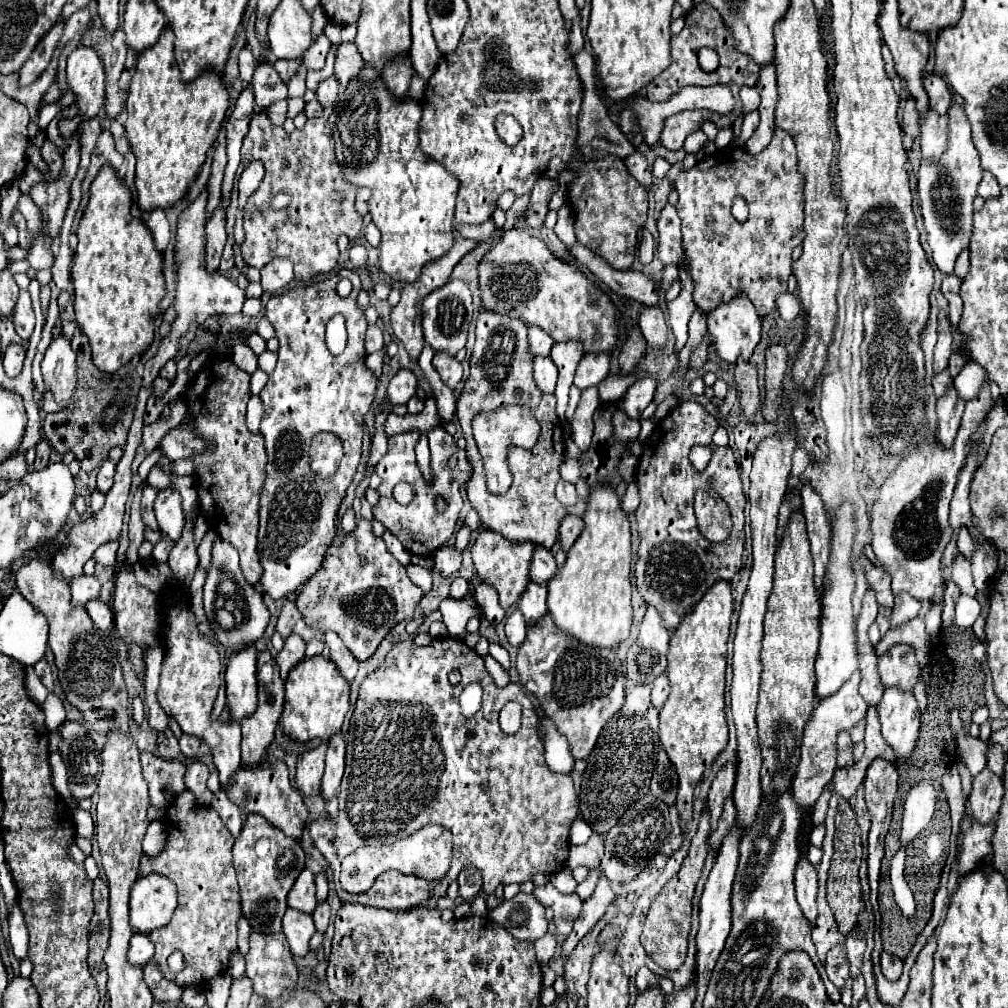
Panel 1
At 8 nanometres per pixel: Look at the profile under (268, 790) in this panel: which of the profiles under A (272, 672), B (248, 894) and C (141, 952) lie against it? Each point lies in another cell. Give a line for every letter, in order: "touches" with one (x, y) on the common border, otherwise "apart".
A: touches (255, 767)
B: touches (273, 825)
C: apart

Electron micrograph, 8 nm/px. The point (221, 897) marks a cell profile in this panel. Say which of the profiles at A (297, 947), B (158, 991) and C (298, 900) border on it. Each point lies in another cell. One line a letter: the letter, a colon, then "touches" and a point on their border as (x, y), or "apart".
A: apart
B: touches (166, 977)
C: apart

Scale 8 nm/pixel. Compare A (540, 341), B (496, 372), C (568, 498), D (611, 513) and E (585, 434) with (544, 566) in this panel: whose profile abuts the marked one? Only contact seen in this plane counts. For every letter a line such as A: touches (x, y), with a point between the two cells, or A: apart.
A: apart
B: touches (543, 546)
C: apart
D: touches (553, 576)
E: apart

